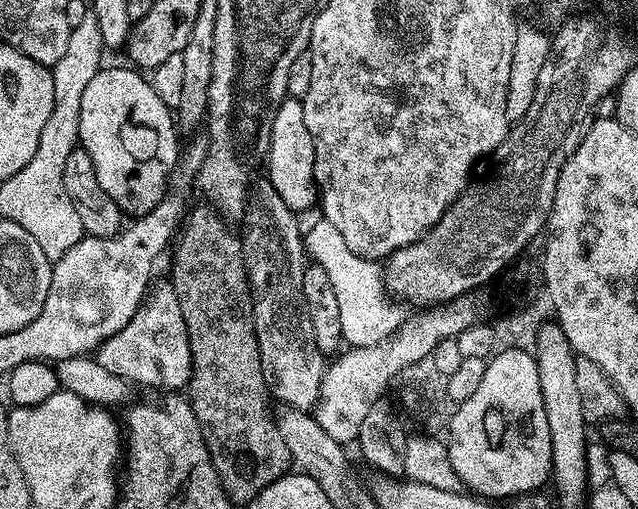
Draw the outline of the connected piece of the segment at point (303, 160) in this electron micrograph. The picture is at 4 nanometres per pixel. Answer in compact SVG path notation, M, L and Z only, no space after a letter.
M287 97L274 114L272 140L266 153L268 160L268 181L276 188L284 204L296 212L303 212L317 203L315 184L315 144L307 125L304 124L304 110L301 99Z

